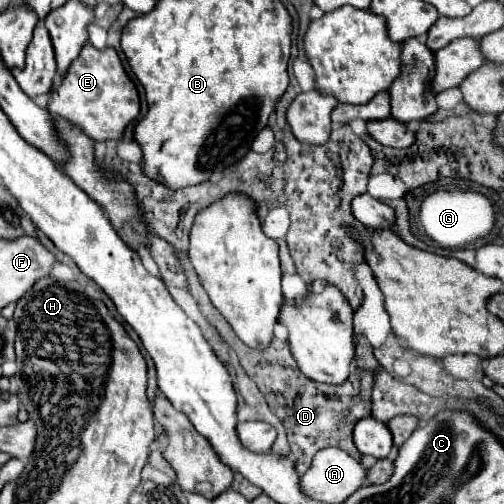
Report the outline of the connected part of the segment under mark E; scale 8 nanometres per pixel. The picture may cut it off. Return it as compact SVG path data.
M84 44L80 56L62 76L62 82L52 88L48 110L60 118L66 118L70 124L80 126L92 140L118 140L124 128L138 116L140 98L114 48L96 50L94 46Z

